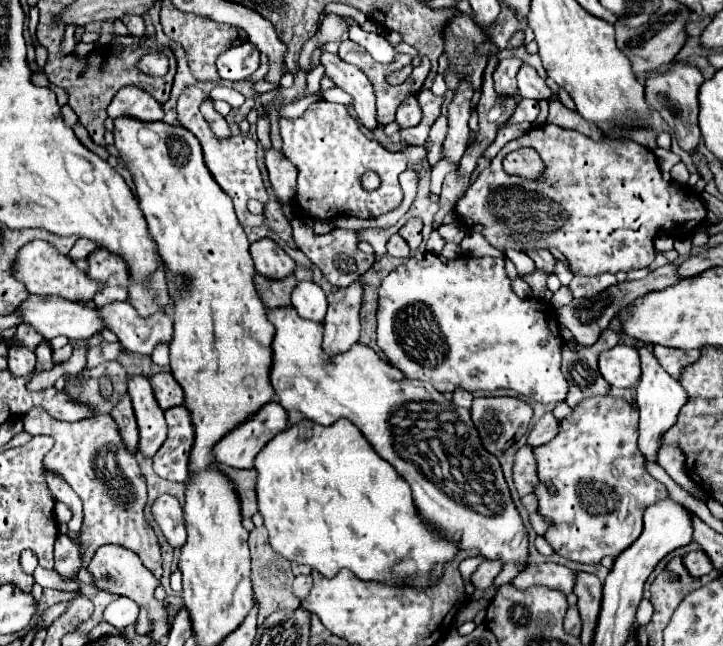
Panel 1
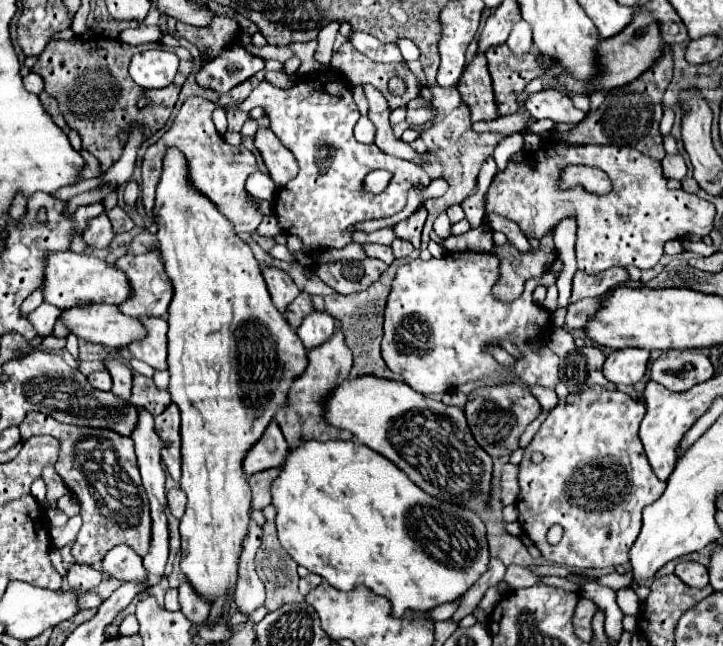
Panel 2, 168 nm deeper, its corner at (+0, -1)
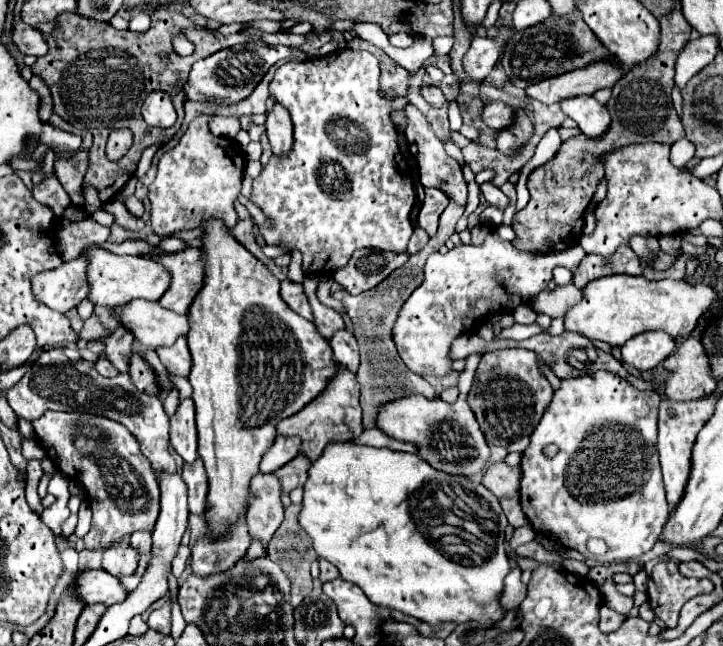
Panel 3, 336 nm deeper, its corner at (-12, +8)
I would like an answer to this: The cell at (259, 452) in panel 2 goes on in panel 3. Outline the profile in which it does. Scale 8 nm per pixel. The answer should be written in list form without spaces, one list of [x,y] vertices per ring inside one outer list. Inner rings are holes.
[[[280,438],[276,440],[270,450],[262,456],[260,462],[260,472],[276,472],[284,464],[288,464],[296,454],[300,454],[300,438]]]

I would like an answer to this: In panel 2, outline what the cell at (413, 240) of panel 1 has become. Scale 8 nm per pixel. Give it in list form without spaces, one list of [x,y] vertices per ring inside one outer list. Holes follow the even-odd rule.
[[[422,207],[414,215],[410,215],[406,221],[400,221],[398,225],[394,225],[394,233],[396,233],[396,237],[400,237],[404,241],[410,241],[418,249],[424,221],[426,221],[426,209]]]

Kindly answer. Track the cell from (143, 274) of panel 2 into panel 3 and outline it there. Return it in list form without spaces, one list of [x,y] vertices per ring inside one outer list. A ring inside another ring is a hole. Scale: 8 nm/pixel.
[[[186,248],[184,252],[166,254],[156,260],[172,272],[172,288],[158,300],[168,310],[176,314],[188,314],[190,304],[194,302],[196,294],[202,290],[204,284],[204,260],[198,248]]]

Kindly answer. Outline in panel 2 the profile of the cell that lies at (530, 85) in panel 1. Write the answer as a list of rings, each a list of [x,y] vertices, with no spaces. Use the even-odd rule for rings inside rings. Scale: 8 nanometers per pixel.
[[[542,89],[538,93],[530,93],[526,97],[524,107],[530,111],[534,119],[552,119],[554,123],[580,123],[586,113],[578,111],[570,97],[556,89]]]

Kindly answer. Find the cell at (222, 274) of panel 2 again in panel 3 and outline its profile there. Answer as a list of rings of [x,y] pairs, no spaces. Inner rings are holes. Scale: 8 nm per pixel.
[[[206,220],[204,232],[204,288],[194,298],[188,320],[188,348],[192,352],[190,384],[194,388],[192,400],[196,404],[198,424],[198,454],[208,472],[208,512],[206,524],[212,536],[224,532],[236,522],[240,512],[248,506],[248,482],[258,472],[262,454],[272,446],[276,424],[292,412],[300,412],[316,396],[320,396],[328,382],[336,376],[338,366],[328,340],[320,336],[310,320],[298,316],[282,298],[280,282],[274,274],[258,262],[242,244],[238,244],[226,230],[222,220]]]

